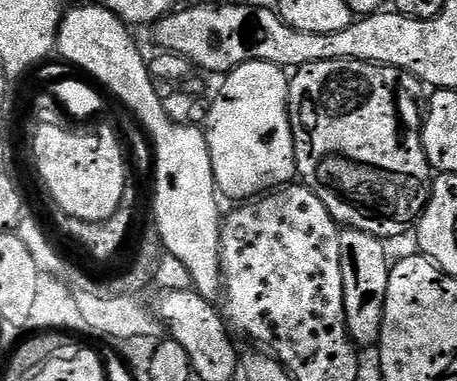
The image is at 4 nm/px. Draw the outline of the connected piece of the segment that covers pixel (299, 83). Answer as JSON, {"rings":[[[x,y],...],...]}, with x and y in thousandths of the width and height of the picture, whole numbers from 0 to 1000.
{"rings":[[[696,163],[694,168],[652,176],[643,186],[628,239],[628,289],[637,299],[637,344],[641,346],[641,367],[646,370],[646,441],[661,486],[676,491],[698,517],[702,535],[711,535],[711,546],[733,570],[733,580],[744,596],[803,609],[807,619],[816,619],[818,625],[853,627],[888,604],[902,601],[915,585],[917,564],[926,559],[926,549],[934,541],[934,528],[943,520],[943,483],[947,475],[943,425],[934,417],[934,402],[926,386],[926,310],[921,307],[921,278],[917,289],[917,236],[921,239],[921,218],[915,205],[904,202],[895,184],[871,184],[858,173],[821,173],[812,163]]]}

